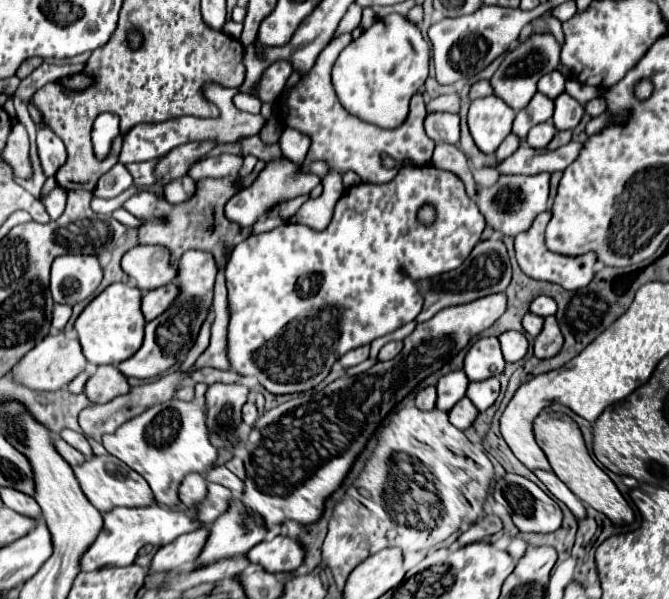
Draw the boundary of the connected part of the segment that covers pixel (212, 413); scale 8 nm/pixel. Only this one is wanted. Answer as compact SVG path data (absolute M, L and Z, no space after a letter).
M212 384L206 392L206 428L218 452L234 450L242 440L242 406L248 388L244 384Z

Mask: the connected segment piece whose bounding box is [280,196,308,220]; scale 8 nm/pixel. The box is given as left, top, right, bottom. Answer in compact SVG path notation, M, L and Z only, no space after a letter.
M298 196L298 198L292 198L290 202L286 202L286 206L284 206L282 212L280 212L280 218L286 218L286 220L292 218L306 200L308 200L308 196Z

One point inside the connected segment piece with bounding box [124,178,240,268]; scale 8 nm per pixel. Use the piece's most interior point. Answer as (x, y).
(199, 223)

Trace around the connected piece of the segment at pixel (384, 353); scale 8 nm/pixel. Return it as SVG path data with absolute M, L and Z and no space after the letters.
M388 342L386 346L382 346L382 350L380 350L380 354L378 354L378 360L380 360L380 362L392 360L400 350L402 350L402 342Z

